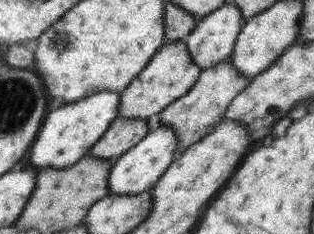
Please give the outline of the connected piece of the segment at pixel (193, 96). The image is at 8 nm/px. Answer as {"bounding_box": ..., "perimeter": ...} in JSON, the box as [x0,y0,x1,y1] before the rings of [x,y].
{"bounding_box":[160,58,250,154],"perimeter":[[[229,58],[227,61],[202,70],[190,91],[175,99],[160,112],[161,125],[170,125],[176,134],[178,154],[215,130],[224,119],[230,102],[250,83],[250,80],[235,70]]]}

